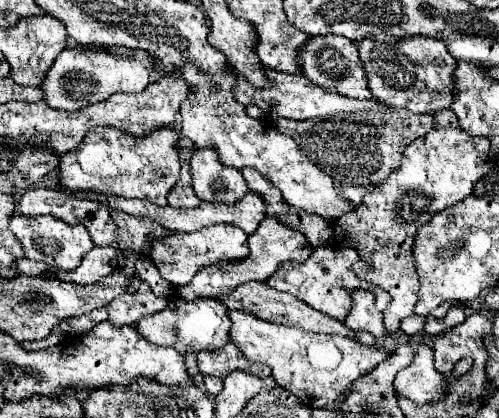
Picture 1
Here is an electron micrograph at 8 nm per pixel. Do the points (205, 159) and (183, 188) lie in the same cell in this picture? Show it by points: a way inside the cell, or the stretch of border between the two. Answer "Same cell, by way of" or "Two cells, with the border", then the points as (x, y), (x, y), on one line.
Two cells, with the border (189, 162), (191, 168), (190, 172), (192, 177), (192, 188), (194, 189), (196, 196), (201, 200), (201, 202)

